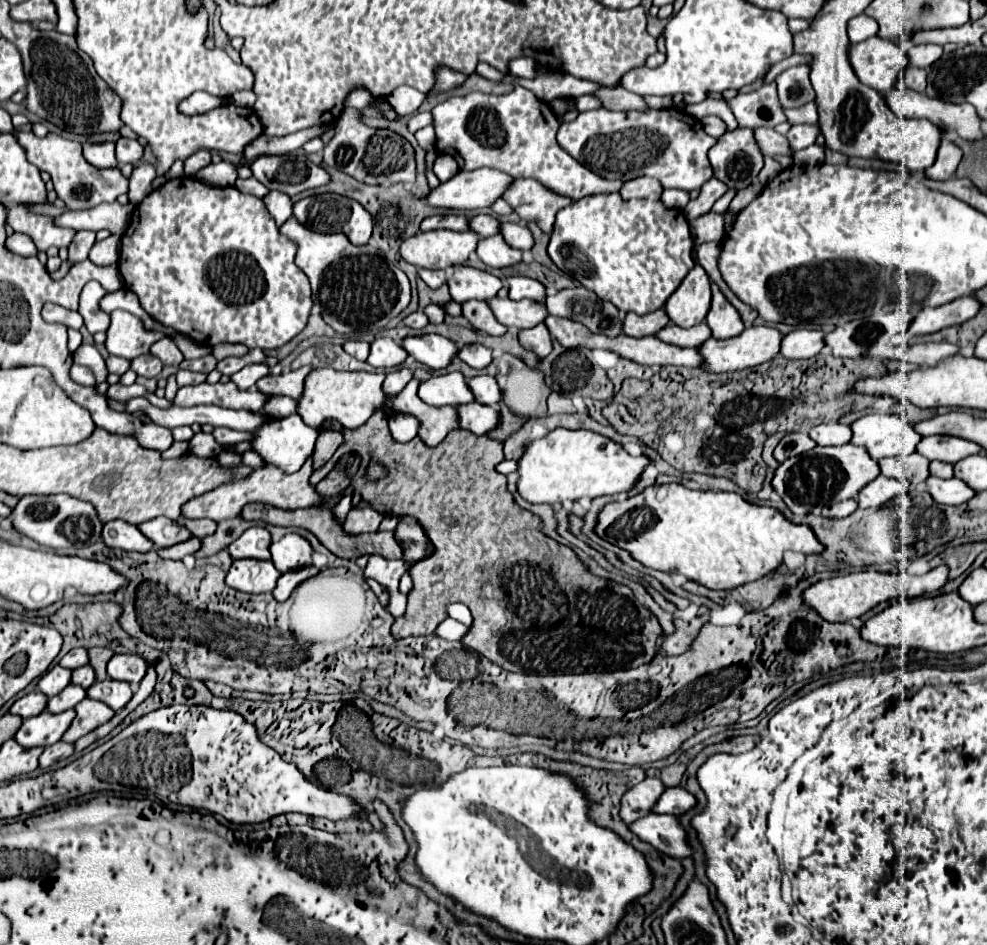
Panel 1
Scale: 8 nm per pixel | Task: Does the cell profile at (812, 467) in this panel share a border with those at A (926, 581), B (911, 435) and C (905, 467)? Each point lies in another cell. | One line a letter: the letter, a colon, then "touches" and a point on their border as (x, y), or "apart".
A: apart
B: touches (863, 447)
C: touches (878, 466)

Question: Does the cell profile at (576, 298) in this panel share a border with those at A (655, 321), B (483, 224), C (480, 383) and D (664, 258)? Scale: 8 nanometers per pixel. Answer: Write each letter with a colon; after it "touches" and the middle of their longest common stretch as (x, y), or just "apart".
A: touches (622, 322)
B: apart
C: apart
D: touches (600, 298)

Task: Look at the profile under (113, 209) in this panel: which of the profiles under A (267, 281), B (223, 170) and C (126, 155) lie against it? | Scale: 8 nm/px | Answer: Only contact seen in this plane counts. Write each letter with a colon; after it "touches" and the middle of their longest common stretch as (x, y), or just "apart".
A: touches (129, 222)
B: apart
C: apart

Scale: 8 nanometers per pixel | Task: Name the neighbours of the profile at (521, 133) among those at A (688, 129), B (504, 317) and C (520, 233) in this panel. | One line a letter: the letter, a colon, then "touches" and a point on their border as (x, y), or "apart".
A: touches (580, 162)
B: apart
C: apart

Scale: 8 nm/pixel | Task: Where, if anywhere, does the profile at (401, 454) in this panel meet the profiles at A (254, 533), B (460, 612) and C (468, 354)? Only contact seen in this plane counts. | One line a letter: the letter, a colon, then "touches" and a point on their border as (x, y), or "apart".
A: apart
B: touches (465, 605)
C: apart

